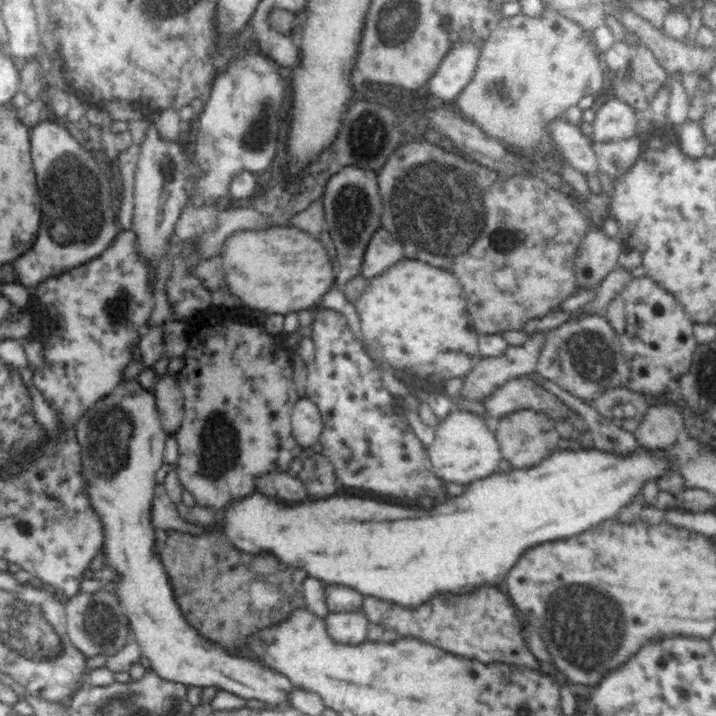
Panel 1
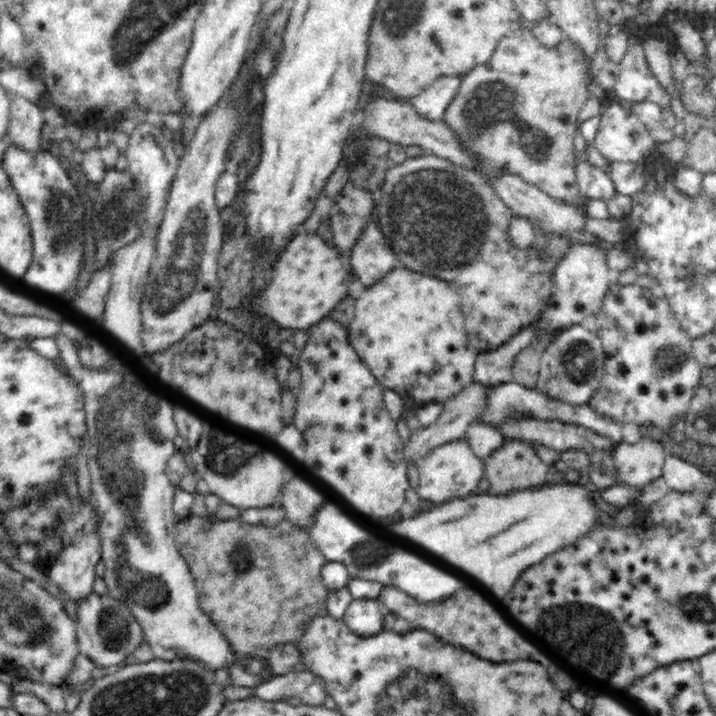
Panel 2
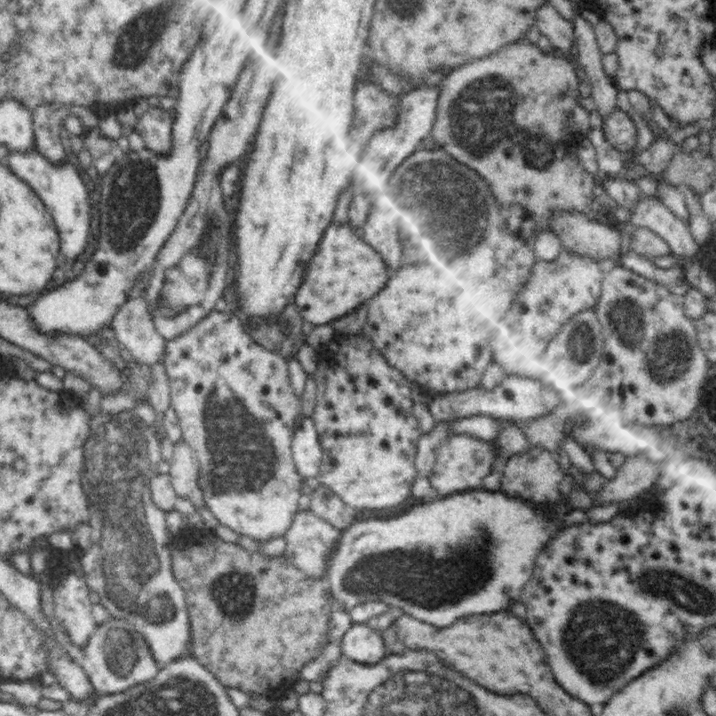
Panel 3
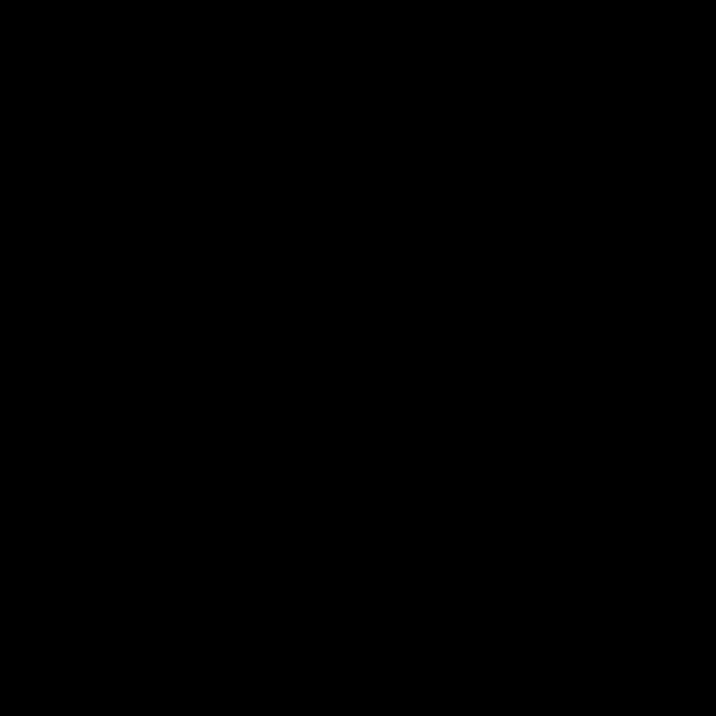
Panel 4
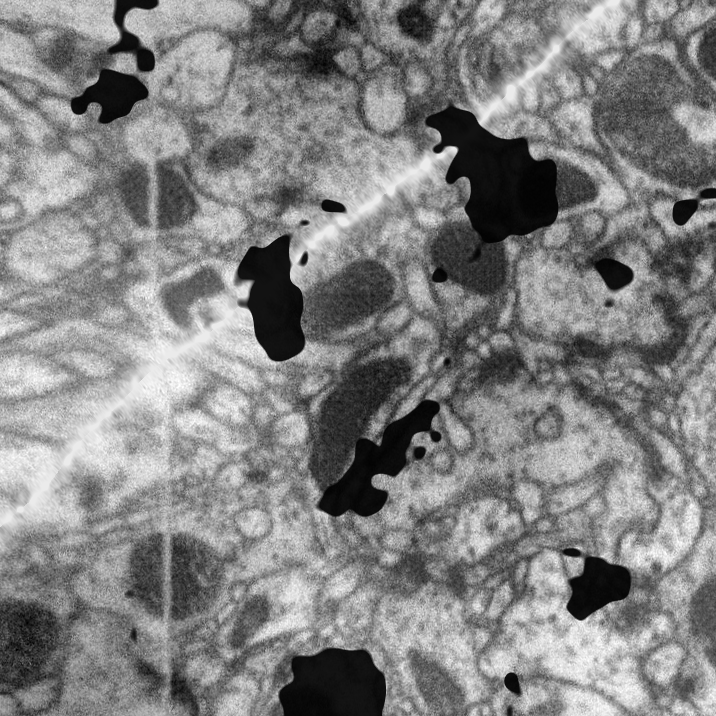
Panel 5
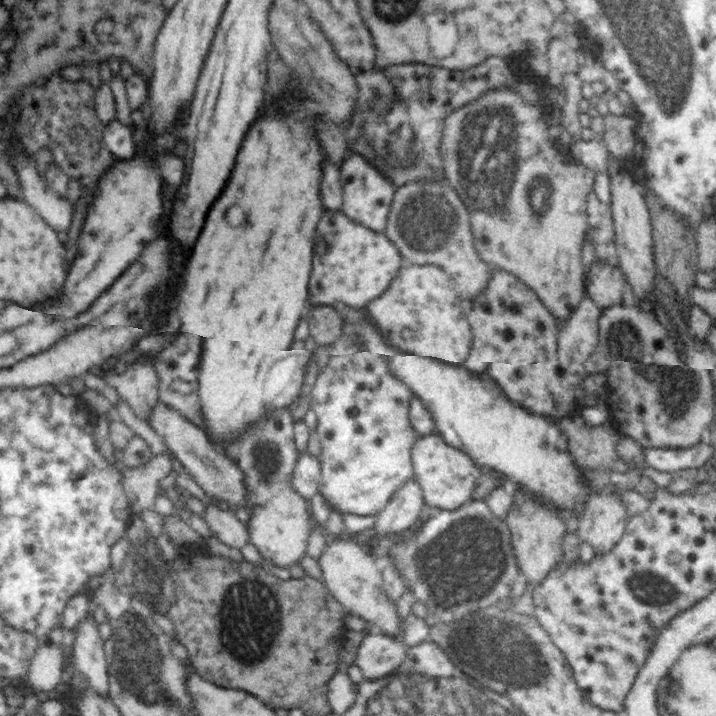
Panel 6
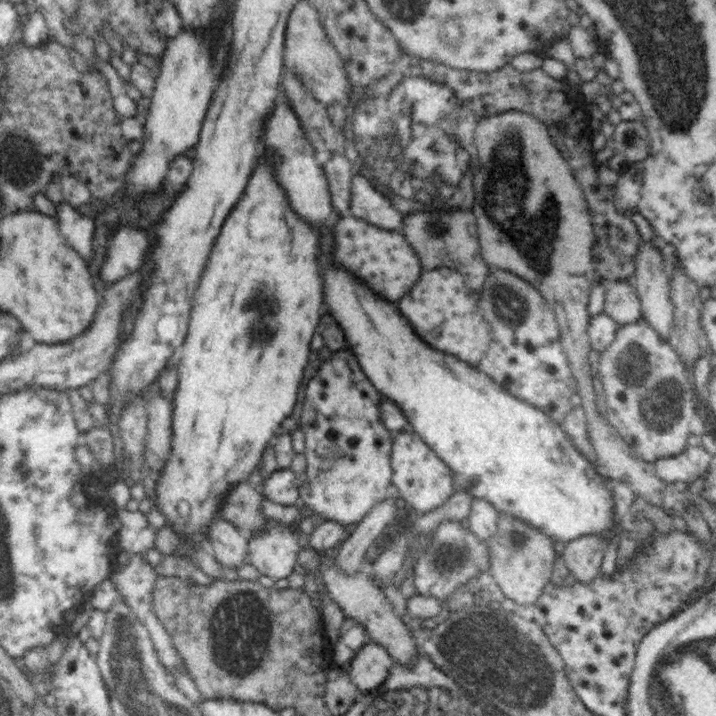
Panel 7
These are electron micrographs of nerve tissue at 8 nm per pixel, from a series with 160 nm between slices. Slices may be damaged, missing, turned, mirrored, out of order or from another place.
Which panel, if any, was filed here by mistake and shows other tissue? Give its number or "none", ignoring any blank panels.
5

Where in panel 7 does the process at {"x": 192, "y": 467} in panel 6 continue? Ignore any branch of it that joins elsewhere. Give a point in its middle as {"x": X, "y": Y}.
{"x": 242, "y": 509}

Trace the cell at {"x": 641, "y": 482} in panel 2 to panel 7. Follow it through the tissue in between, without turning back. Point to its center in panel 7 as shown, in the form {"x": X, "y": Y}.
{"x": 583, "y": 556}

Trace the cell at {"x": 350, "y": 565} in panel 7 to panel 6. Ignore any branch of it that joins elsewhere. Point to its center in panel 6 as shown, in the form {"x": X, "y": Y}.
{"x": 408, "y": 506}

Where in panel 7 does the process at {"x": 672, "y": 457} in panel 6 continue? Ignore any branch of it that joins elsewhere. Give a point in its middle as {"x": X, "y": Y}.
{"x": 687, "y": 467}

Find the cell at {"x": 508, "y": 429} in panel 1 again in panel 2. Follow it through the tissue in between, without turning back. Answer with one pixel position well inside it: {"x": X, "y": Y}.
{"x": 515, "y": 468}

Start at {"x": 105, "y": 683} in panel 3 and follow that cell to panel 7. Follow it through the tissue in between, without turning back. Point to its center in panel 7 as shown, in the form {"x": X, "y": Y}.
{"x": 150, "y": 714}

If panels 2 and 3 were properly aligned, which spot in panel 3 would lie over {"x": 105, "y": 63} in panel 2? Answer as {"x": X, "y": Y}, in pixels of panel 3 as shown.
{"x": 118, "y": 57}

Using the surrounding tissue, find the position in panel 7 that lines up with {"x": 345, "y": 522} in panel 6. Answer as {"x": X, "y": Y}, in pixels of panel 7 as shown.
{"x": 333, "y": 521}

